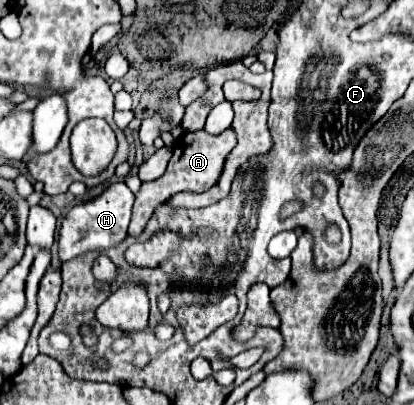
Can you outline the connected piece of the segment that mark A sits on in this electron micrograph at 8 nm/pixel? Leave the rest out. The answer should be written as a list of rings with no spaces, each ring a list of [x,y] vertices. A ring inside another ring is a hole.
[[[233,128],[223,130],[221,134],[209,134],[205,130],[197,130],[197,132],[185,132],[181,140],[177,140],[179,144],[173,146],[173,156],[169,160],[169,166],[165,170],[165,174],[153,182],[145,182],[139,190],[139,196],[135,196],[135,206],[133,206],[133,218],[129,224],[129,234],[139,234],[147,220],[151,218],[153,210],[157,204],[169,200],[173,194],[183,192],[183,190],[191,190],[191,192],[205,192],[209,188],[213,188],[223,172],[225,160],[229,156],[229,152],[235,148],[237,138]]]

